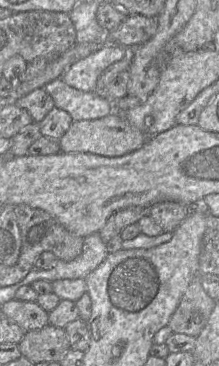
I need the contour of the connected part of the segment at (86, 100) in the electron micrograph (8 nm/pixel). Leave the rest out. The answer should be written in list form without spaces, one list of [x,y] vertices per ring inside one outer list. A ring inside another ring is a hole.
[[[62,78],[47,83],[43,88],[53,98],[55,107],[67,111],[73,121],[100,119],[115,110],[109,98],[73,88]]]

